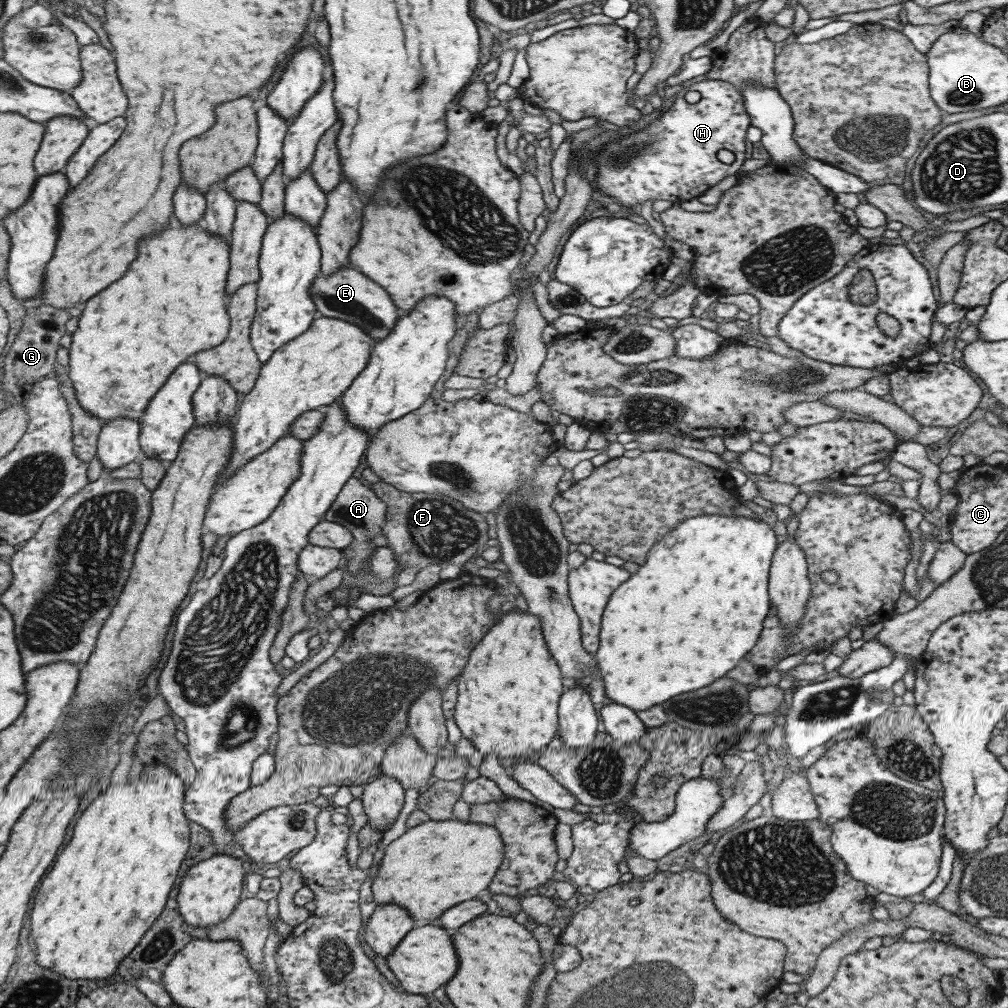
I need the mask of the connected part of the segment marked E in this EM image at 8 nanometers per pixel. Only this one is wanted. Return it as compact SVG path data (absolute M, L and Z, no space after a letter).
M343 266L337 272L315 276L309 286L309 295L318 316L344 320L362 329L374 343L383 340L395 327L397 315L395 303L387 292L375 281L369 280L363 273L351 266Z

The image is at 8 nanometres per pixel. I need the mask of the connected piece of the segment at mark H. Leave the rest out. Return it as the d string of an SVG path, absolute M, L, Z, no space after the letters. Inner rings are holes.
M706 79L679 87L670 107L647 128L621 139L607 140L598 152L587 157L595 161L595 187L625 206L641 205L644 200L679 203L696 198L739 170L745 160L743 139L749 126L750 118L743 107L741 91L735 85ZM687 90L699 92L699 100L693 104L686 102L683 95ZM721 148L733 153L733 162L724 164L716 158Z

